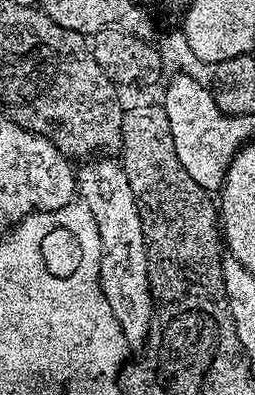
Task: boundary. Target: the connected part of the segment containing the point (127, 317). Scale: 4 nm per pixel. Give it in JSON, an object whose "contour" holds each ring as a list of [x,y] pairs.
{"contour":[[[91,159],[77,169],[76,192],[88,210],[92,210],[92,218],[96,218],[102,247],[98,281],[104,290],[104,298],[108,298],[116,322],[120,322],[127,345],[131,349],[141,349],[151,335],[150,323],[155,323],[156,309],[154,295],[150,292],[150,263],[144,230],[140,226],[140,210],[136,210],[136,198],[132,194],[132,185],[128,183],[128,174],[124,174],[121,163],[115,159]]]}

